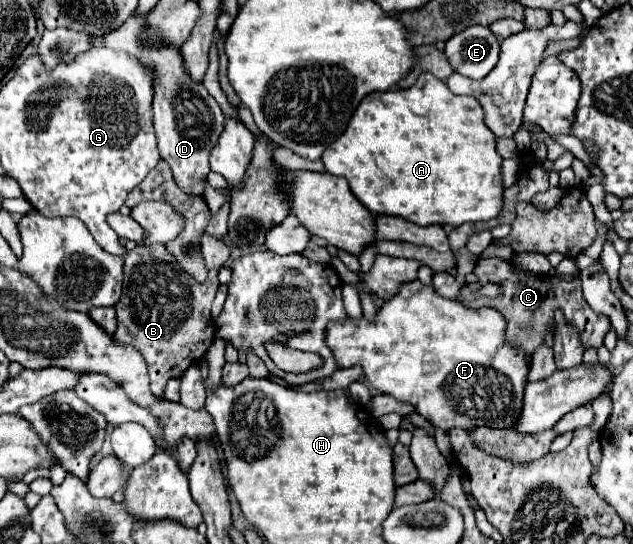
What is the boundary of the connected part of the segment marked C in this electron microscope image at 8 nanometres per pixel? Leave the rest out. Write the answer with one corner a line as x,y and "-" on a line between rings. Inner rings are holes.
490,257
490,259
478,259
476,267
474,267
474,275
478,277
478,283
472,285
464,285
462,293
458,297
460,303
464,303
464,307
482,307
482,305
490,305
496,311
500,311
506,319
506,331
504,331
504,339
516,347
522,349
528,357
532,357
532,353
544,343
544,335
546,333
554,333
556,331
556,323
554,323
554,311
562,309
566,321
578,329
580,333
580,341
584,349
600,349
604,345
604,335
610,331
610,323
608,317
594,313
584,295
582,295
582,283
580,279
560,279
558,285
552,283
552,277
544,277
544,275
536,275
536,273
526,273
526,271
516,271
514,265
510,261
498,259
498,257
-
488,281
496,281
502,285
502,295
496,299
472,299
472,291
476,291
478,287
482,287

